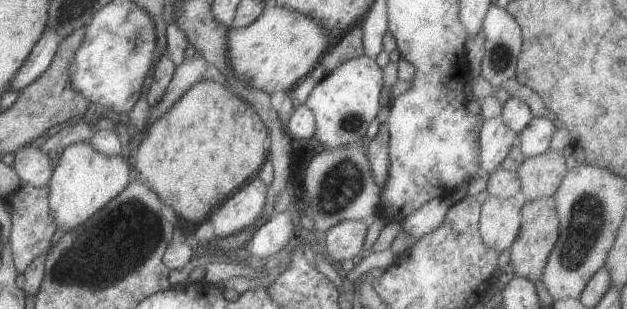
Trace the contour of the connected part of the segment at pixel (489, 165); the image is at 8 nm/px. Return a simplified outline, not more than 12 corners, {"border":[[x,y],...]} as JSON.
{"border":[[501,117],[480,129],[481,174],[498,169],[518,138]]}

